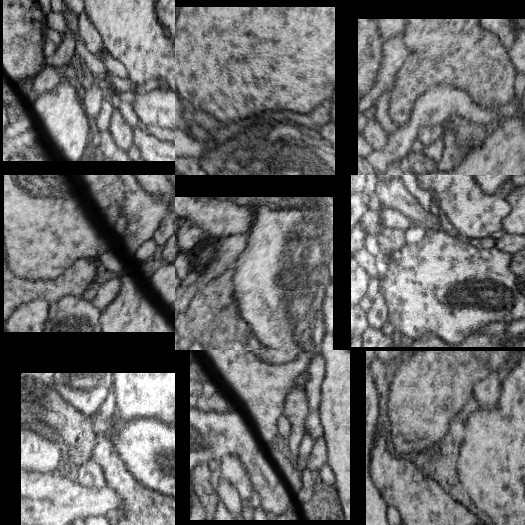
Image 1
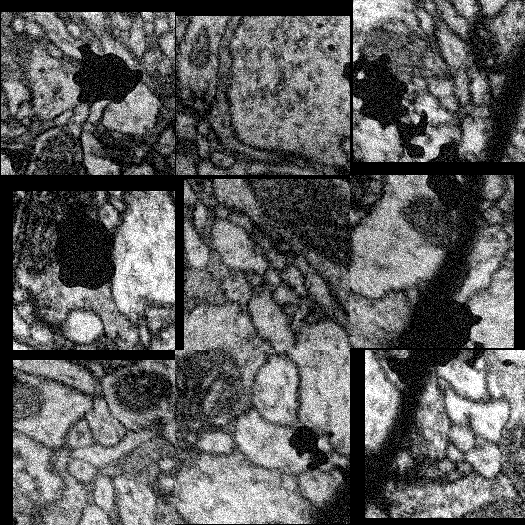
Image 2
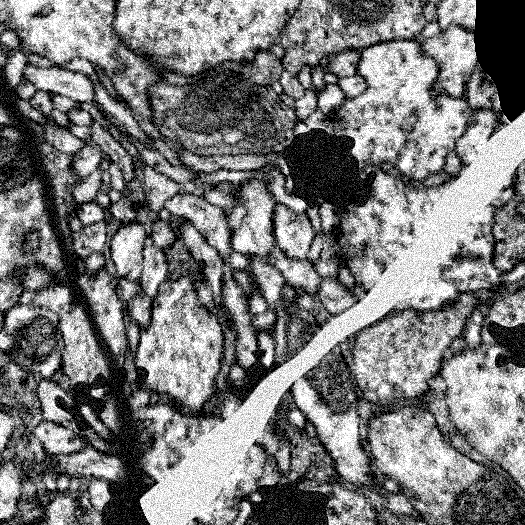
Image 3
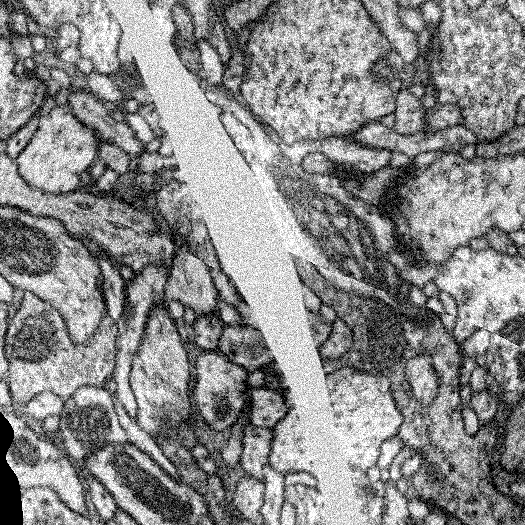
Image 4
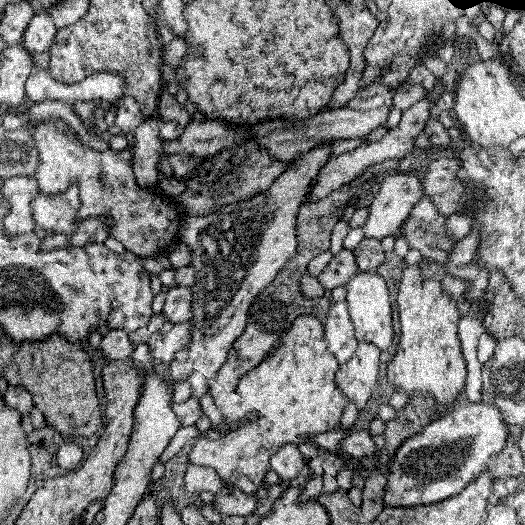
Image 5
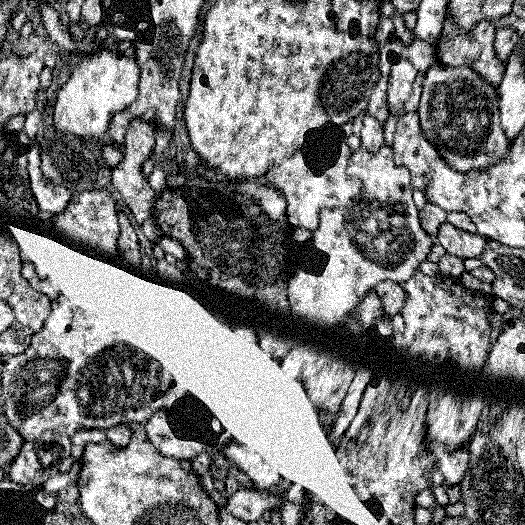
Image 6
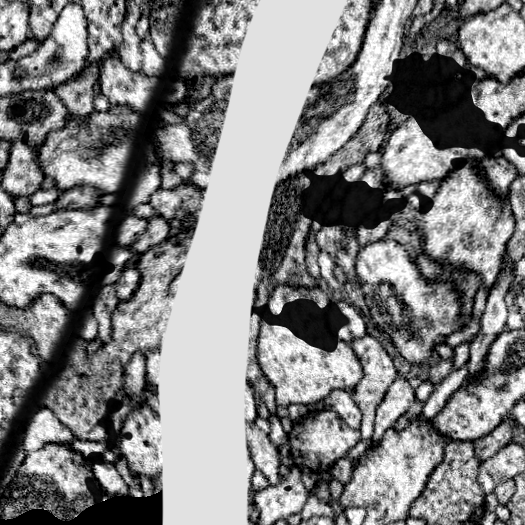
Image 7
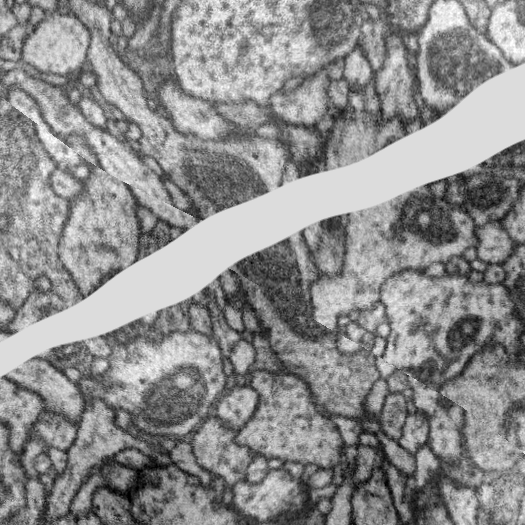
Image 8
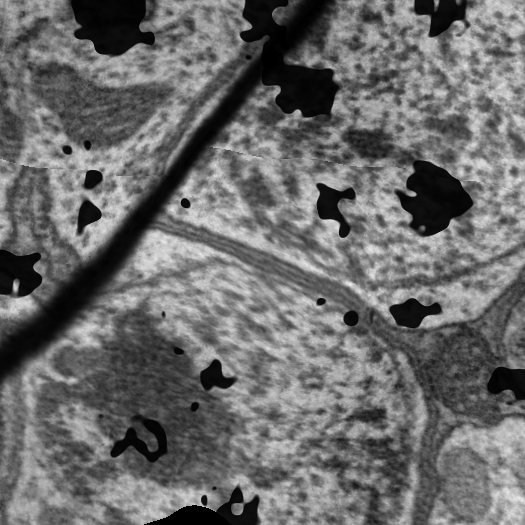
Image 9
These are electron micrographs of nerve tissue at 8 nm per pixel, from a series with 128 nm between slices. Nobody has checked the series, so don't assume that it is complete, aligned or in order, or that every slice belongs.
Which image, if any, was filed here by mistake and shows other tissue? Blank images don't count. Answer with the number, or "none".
9

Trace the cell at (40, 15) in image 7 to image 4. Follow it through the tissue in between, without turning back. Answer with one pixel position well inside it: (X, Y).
(482, 60)

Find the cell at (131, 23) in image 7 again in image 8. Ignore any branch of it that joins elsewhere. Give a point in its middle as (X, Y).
(373, 34)

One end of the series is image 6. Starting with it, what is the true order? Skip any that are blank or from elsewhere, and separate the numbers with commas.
6, 2, 8, 7, 4, 5, 1, 3

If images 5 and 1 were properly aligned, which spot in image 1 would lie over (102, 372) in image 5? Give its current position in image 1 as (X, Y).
(394, 388)

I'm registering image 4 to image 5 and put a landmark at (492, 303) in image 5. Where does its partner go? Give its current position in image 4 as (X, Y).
(109, 357)

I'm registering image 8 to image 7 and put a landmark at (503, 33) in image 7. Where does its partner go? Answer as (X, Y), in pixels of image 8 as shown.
(44, 41)

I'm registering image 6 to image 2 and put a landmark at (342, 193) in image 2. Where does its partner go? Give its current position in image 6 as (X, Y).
(277, 212)

